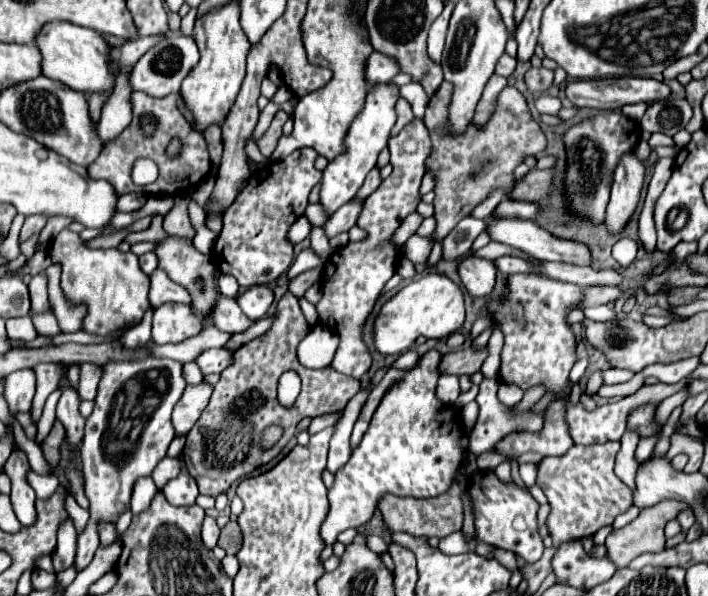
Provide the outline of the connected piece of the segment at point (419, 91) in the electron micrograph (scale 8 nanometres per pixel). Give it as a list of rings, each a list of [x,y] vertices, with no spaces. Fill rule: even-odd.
[[[418,82],[410,83],[400,87],[400,98],[406,99],[410,103],[414,115],[423,119],[430,98],[420,84],[413,84]]]

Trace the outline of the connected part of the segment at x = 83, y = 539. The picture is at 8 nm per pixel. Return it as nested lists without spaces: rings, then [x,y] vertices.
[[[144,356],[130,360],[112,360],[102,366],[102,378],[94,400],[94,412],[86,420],[86,434],[82,440],[82,470],[86,480],[86,496],[90,500],[90,522],[86,532],[78,538],[74,568],[82,572],[94,558],[100,546],[96,524],[98,520],[116,522],[118,516],[130,508],[132,486],[140,476],[150,476],[156,464],[166,456],[174,438],[170,424],[172,408],[186,388],[182,378],[182,364],[168,358]]]

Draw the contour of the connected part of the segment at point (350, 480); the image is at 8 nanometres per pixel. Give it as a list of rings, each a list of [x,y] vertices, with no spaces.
[[[436,350],[426,352],[422,360],[408,370],[406,378],[386,392],[360,446],[334,474],[334,484],[328,490],[330,510],[320,528],[324,546],[332,546],[336,536],[346,528],[366,524],[372,518],[380,496],[388,492],[396,496],[430,498],[440,496],[450,488],[454,472],[464,464],[466,452],[460,448],[460,410],[440,404],[434,396],[438,360],[440,354]]]

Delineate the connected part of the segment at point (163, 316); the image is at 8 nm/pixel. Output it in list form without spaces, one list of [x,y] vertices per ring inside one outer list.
[[[162,304],[154,310],[152,340],[156,344],[178,344],[202,330],[202,322],[186,304]]]

